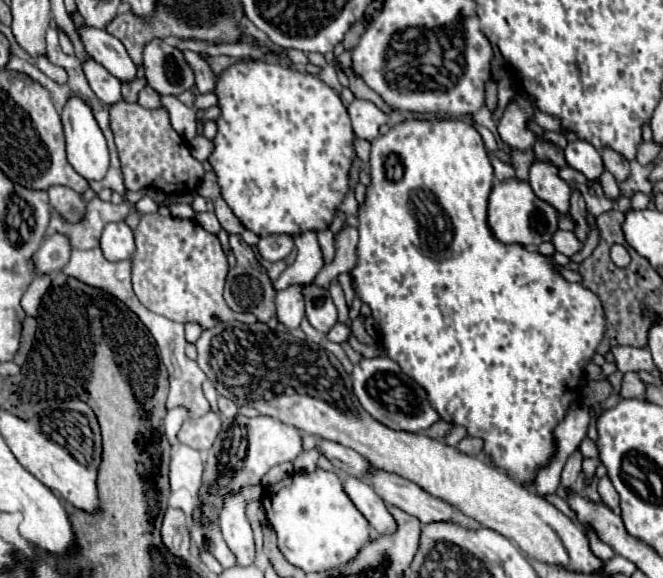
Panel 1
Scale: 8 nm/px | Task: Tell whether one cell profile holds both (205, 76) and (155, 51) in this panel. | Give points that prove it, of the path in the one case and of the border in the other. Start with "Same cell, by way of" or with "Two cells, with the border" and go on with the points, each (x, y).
Two cells, with the border (183, 52), (184, 56), (186, 57), (186, 60), (189, 62), (189, 65), (193, 67), (193, 71), (195, 74), (195, 89)

